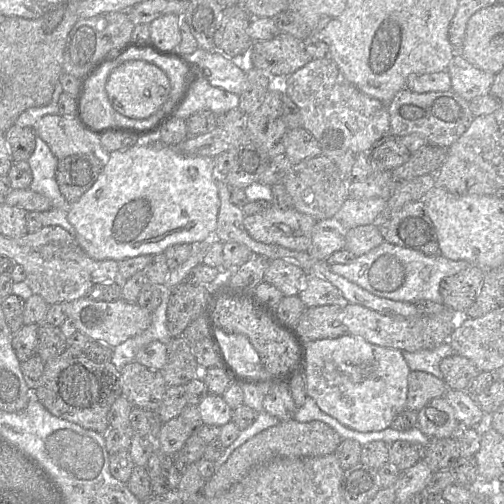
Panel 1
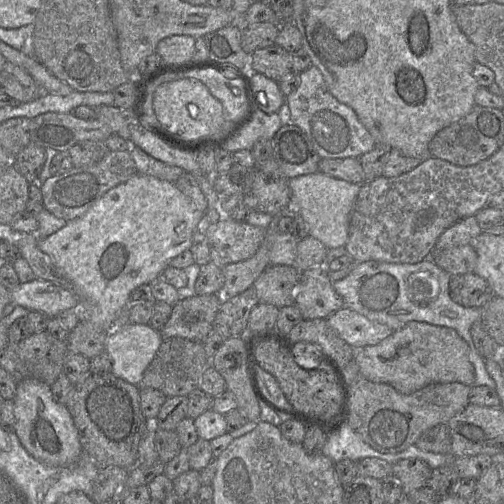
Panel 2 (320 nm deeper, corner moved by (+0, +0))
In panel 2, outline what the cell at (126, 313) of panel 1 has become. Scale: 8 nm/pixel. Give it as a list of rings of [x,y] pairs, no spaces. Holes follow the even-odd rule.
[[[35,278],[20,283],[11,290],[11,303],[29,311],[40,311],[48,317],[57,317],[68,309],[74,309],[78,300],[70,288],[64,288],[53,282]]]

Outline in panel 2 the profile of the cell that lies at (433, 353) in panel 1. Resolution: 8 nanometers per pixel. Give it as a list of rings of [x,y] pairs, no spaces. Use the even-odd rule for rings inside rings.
[[[431,259],[415,264],[366,261],[358,263],[348,276],[333,285],[342,297],[344,306],[388,326],[393,331],[411,321],[454,329],[469,346],[469,360],[475,370],[474,385],[496,389],[494,380],[486,370],[485,359],[475,348],[470,333],[473,323],[481,320],[481,307],[464,307],[454,302],[449,294],[451,277]]]

